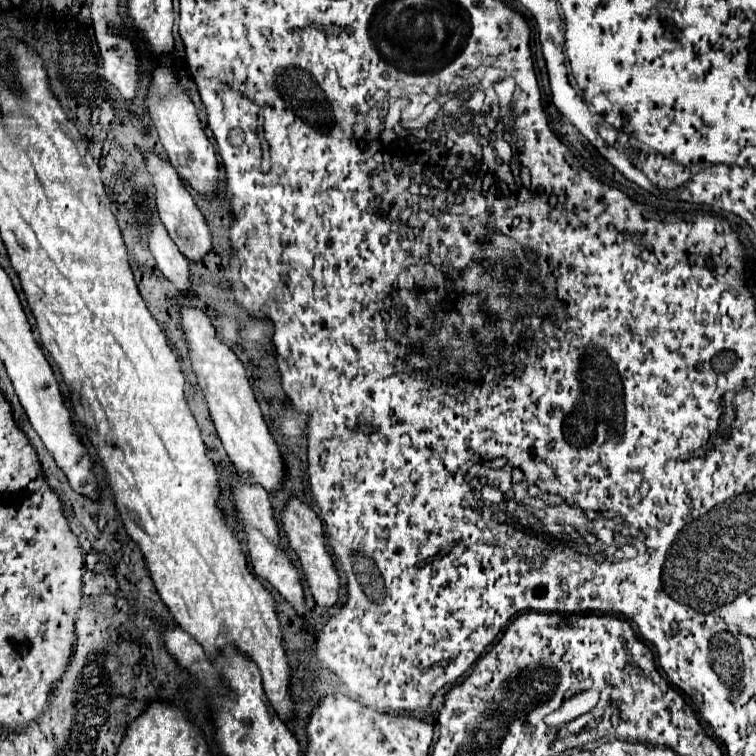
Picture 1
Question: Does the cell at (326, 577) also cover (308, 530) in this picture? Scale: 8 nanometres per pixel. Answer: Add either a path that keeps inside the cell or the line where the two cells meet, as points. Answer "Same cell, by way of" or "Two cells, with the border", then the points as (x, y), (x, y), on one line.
Same cell, by way of (322, 571)

